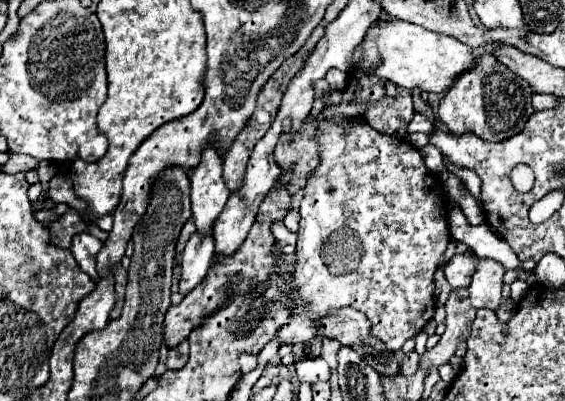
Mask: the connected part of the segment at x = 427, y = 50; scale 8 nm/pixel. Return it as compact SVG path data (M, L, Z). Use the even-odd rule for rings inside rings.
M380 17L352 53L352 65L378 65L378 61L382 61L382 65L374 69L378 77L386 77L408 89L420 87L428 93L446 93L454 79L474 65L474 59L472 47L454 41L452 37L422 29L420 25L398 21L396 17Z

